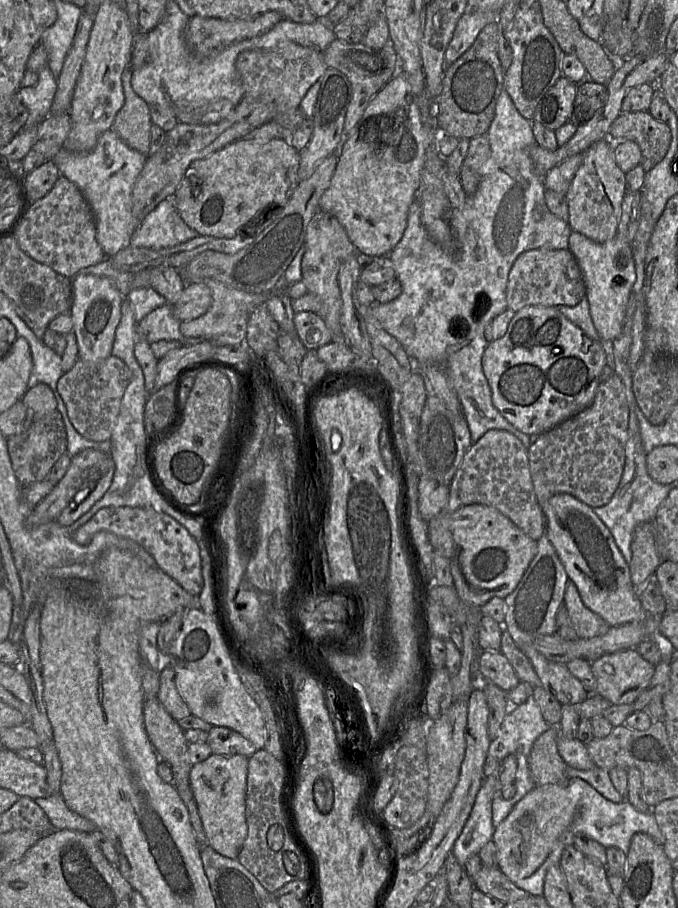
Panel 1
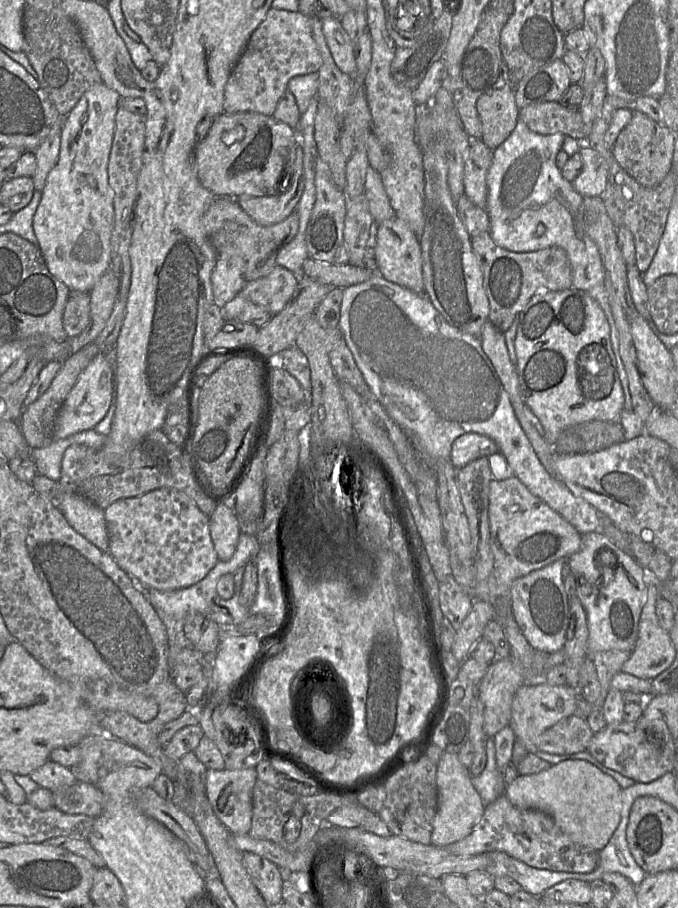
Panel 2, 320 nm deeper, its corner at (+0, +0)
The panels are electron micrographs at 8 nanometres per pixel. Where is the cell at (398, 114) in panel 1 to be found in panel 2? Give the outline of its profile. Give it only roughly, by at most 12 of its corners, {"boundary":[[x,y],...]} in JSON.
{"boundary":[[397,217],[375,225],[379,273],[425,293],[420,240]]}

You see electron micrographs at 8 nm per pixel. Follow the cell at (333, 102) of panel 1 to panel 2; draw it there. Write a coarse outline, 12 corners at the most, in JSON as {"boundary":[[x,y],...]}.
{"boundary":[[304,153],[270,197],[243,195],[256,223],[274,225],[295,212],[305,187]]}

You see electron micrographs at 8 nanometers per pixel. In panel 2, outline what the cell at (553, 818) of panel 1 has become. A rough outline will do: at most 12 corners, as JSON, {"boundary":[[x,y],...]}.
{"boundary":[[585,760],[518,775],[504,791],[599,851],[622,787]]}

